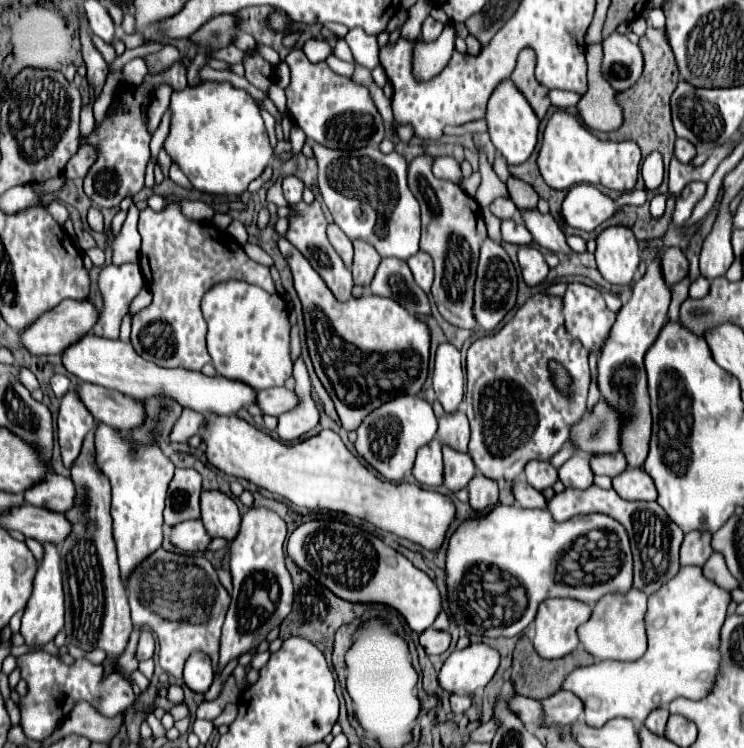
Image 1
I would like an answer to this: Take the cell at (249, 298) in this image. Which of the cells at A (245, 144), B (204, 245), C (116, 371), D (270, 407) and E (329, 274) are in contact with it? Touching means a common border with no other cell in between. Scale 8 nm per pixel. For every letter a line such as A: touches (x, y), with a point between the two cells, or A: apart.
A: apart
B: touches (209, 290)
C: touches (237, 380)
D: touches (270, 387)
E: apart

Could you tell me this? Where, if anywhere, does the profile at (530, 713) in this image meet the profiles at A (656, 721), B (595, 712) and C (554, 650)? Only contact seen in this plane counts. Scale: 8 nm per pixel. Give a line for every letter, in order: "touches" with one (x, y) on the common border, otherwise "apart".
A: apart
B: apart
C: apart

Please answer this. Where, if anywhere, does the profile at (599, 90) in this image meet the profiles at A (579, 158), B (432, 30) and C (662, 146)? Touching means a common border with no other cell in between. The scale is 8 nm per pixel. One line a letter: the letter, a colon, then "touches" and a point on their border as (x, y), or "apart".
A: touches (584, 123)
B: apart
C: touches (621, 113)

